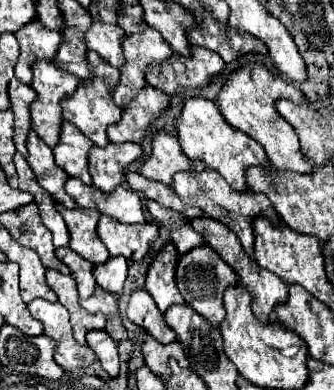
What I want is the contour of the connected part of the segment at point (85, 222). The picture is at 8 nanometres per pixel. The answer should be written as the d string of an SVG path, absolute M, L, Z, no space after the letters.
M57 202L57 210L61 212L71 236L69 248L93 264L103 264L109 258L109 254L97 236L97 222L101 214L91 208L67 210L59 202Z

